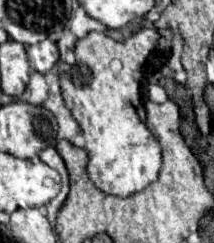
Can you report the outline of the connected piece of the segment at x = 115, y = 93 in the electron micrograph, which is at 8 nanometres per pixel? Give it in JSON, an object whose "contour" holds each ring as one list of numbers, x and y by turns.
{"contour":[[143,28,123,42,115,42,103,32,91,32,75,44,77,60,63,76,65,106,69,106,85,136,89,178,105,194,127,198,159,176,161,148,145,124,145,108,139,94,141,68,155,50,157,40,159,32,155,28]]}

